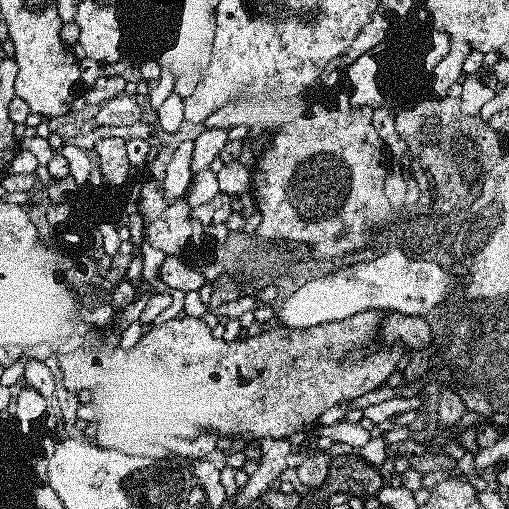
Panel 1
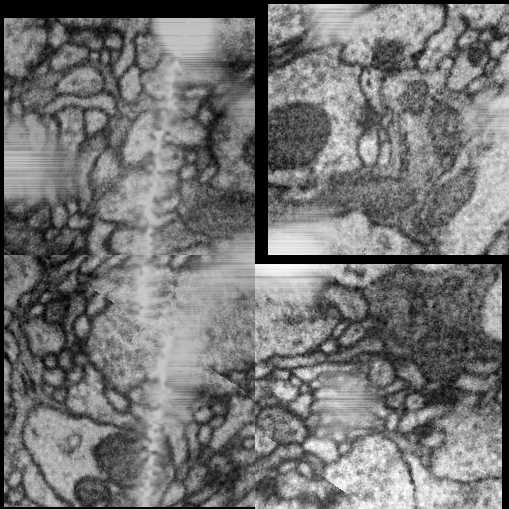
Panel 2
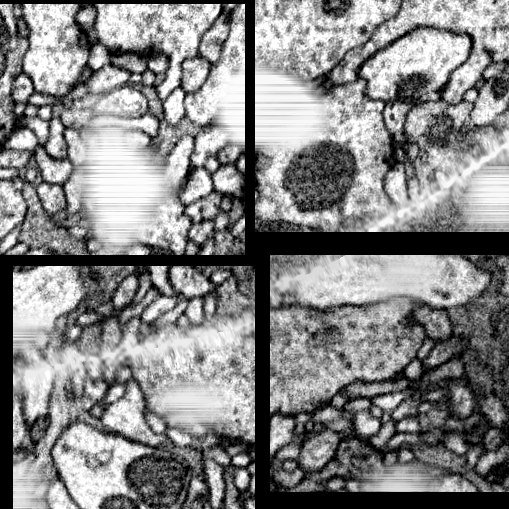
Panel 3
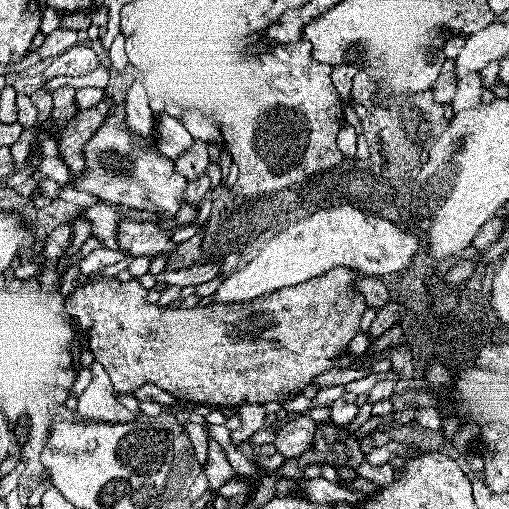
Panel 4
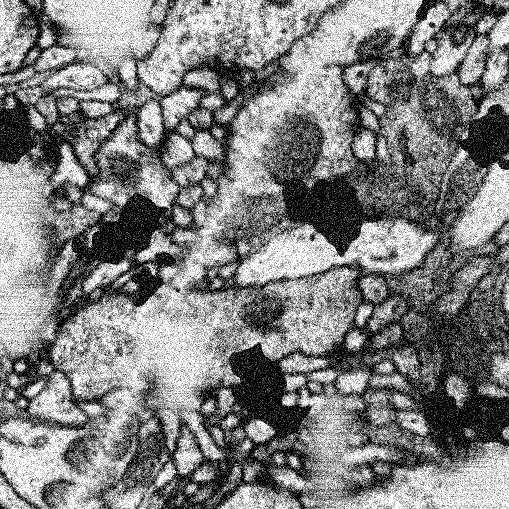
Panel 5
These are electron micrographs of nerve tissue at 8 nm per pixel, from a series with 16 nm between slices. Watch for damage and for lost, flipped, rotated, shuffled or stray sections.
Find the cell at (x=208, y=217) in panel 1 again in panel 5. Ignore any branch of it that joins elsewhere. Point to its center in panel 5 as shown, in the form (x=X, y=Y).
(x=190, y=173)

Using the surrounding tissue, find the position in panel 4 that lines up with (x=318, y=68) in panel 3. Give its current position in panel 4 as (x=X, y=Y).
(x=248, y=25)

